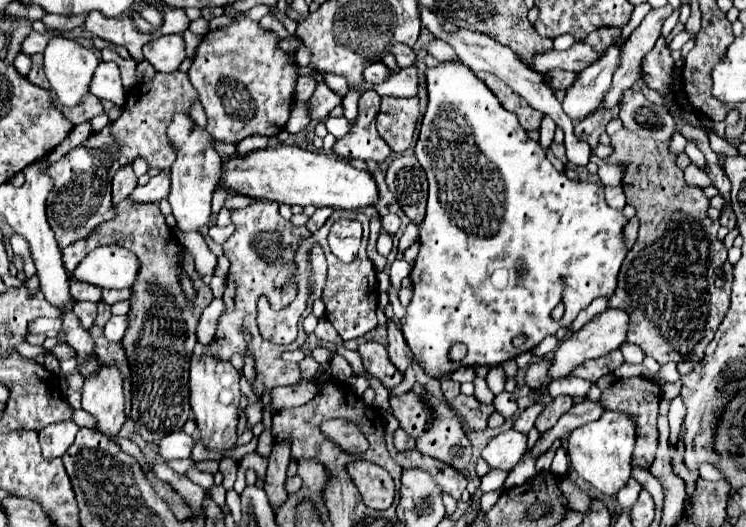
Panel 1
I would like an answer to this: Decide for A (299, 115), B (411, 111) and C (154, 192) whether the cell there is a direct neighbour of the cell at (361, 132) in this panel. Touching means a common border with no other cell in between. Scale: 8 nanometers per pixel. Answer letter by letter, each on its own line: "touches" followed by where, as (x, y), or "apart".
A: apart
B: touches (378, 130)
C: apart

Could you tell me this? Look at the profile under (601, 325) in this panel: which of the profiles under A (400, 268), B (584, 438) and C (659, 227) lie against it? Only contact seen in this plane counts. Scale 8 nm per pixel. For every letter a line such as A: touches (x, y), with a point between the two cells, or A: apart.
A: apart
B: apart
C: touches (628, 318)

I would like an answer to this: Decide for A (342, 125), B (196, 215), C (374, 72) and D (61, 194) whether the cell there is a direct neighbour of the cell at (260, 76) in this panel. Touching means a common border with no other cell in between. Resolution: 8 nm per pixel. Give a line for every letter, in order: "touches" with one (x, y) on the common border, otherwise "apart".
A: apart
B: touches (209, 133)
C: apart
D: touches (192, 85)

